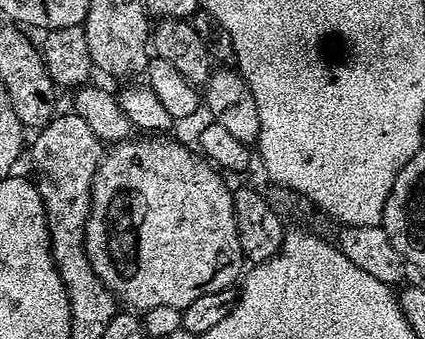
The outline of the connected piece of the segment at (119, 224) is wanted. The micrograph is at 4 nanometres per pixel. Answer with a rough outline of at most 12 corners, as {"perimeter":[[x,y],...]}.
{"perimeter":[[169,135],[97,164],[87,259],[183,310],[242,276],[233,189]]}

